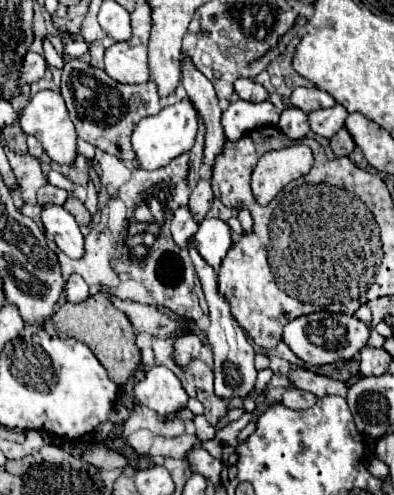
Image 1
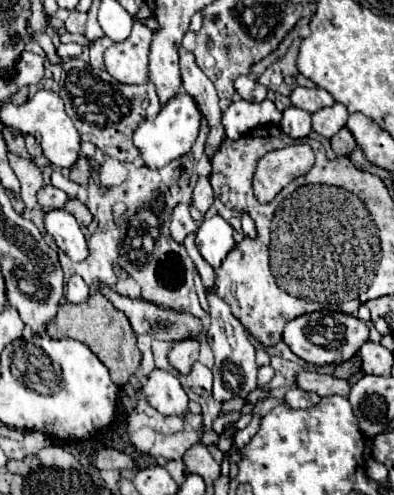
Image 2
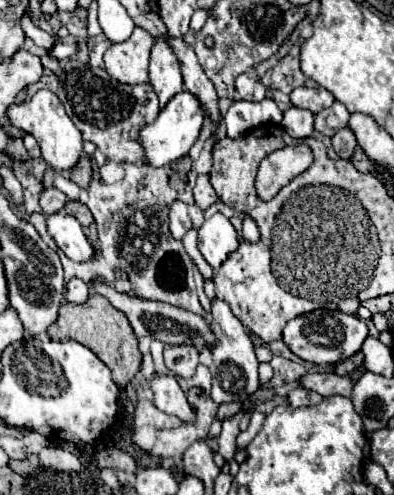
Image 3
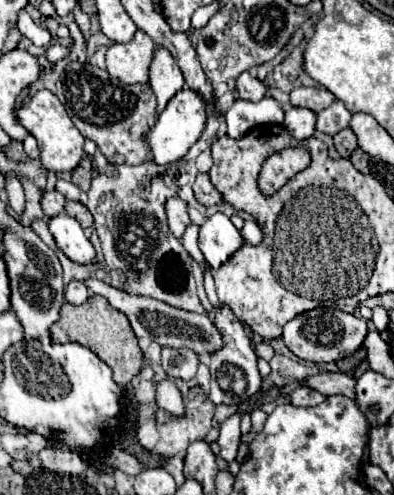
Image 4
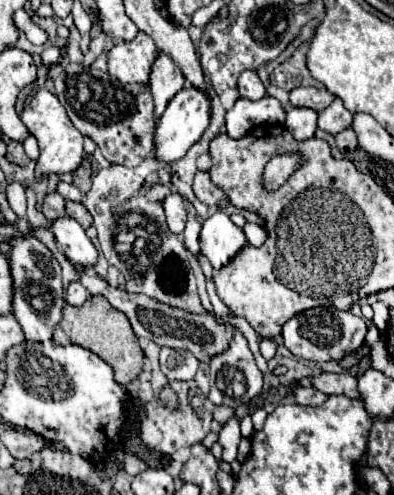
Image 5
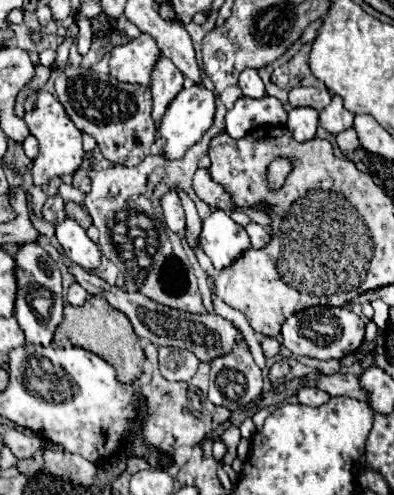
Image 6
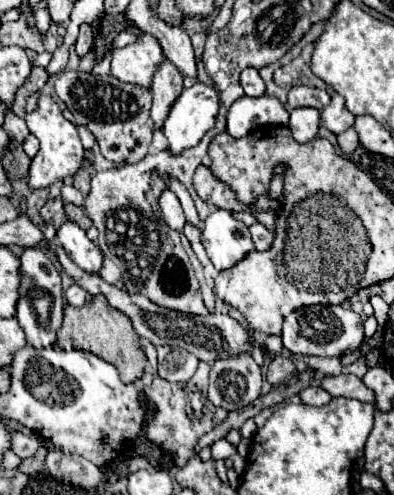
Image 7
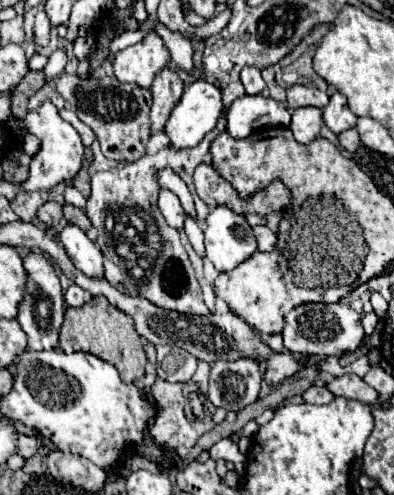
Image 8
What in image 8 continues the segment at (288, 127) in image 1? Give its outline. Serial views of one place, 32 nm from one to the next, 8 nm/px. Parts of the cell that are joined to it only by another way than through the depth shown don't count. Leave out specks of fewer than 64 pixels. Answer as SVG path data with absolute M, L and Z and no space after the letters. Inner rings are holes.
M298 108L292 114L290 130L294 138L302 144L308 144L320 136L322 128L322 110L320 108Z

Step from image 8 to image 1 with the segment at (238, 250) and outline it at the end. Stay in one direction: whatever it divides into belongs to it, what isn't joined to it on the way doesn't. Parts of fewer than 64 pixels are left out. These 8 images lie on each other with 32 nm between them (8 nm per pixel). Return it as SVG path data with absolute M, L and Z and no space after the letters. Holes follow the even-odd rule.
M204 218L194 234L194 246L200 256L214 268L220 268L222 258L232 248L232 230L220 218Z

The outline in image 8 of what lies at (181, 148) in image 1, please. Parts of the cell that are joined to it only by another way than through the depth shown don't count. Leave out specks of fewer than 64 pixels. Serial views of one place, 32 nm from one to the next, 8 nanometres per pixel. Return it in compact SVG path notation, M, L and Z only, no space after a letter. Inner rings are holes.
M204 78L194 80L192 84L188 84L184 88L182 100L176 104L176 108L172 110L168 124L166 124L166 134L172 140L174 148L190 148L190 146L198 146L200 140L216 126L220 114L224 110L224 102L222 102L222 90L218 84L208 82Z

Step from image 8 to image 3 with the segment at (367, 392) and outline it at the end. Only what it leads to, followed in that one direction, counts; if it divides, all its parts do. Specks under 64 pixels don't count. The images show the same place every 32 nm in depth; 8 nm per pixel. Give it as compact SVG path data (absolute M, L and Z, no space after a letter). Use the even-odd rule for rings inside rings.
M328 372L328 374L306 374L300 384L308 390L314 390L322 396L334 396L334 394L340 394L340 396L352 396L352 388L354 388L354 382L348 378L348 376L338 376L334 372Z

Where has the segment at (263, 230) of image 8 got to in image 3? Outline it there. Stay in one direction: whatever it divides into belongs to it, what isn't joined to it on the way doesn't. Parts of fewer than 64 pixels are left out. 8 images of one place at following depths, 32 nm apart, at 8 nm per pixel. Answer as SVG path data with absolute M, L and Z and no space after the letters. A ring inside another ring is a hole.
M250 218L244 220L242 236L244 236L244 240L248 240L248 242L258 242L258 240L260 240L260 232L258 232L258 226L256 226L254 220L250 220Z

